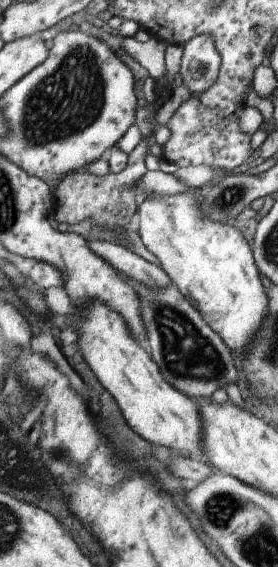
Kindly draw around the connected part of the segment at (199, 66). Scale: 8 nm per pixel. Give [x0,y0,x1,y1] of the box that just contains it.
[179,35,220,93]

